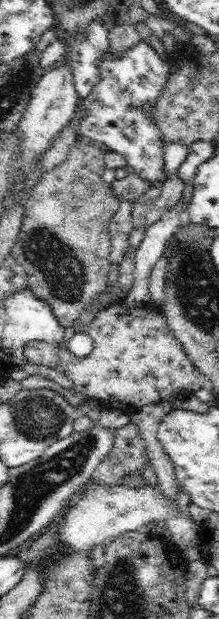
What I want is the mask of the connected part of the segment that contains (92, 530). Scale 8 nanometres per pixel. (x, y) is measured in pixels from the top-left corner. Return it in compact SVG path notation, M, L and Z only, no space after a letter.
M91 480L82 491L80 500L65 513L58 526L58 539L65 542L67 550L87 554L96 549L97 545L107 544L128 531L142 530L151 522L166 526L173 543L183 554L198 539L198 525L191 517L184 516L161 490L149 486L148 482L139 489L133 489L124 483L97 484Z

